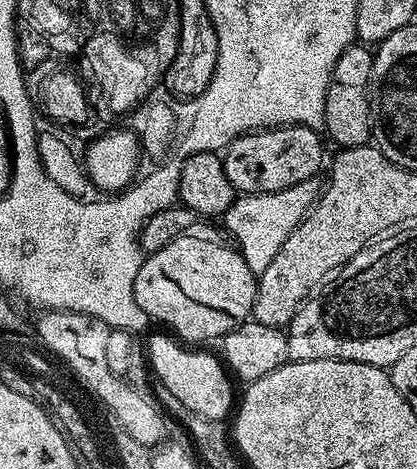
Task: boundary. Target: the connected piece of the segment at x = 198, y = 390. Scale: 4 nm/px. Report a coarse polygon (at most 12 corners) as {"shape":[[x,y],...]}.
{"shape":[[172,335],[149,340],[152,375],[203,418],[235,408],[234,381],[211,353]]}

